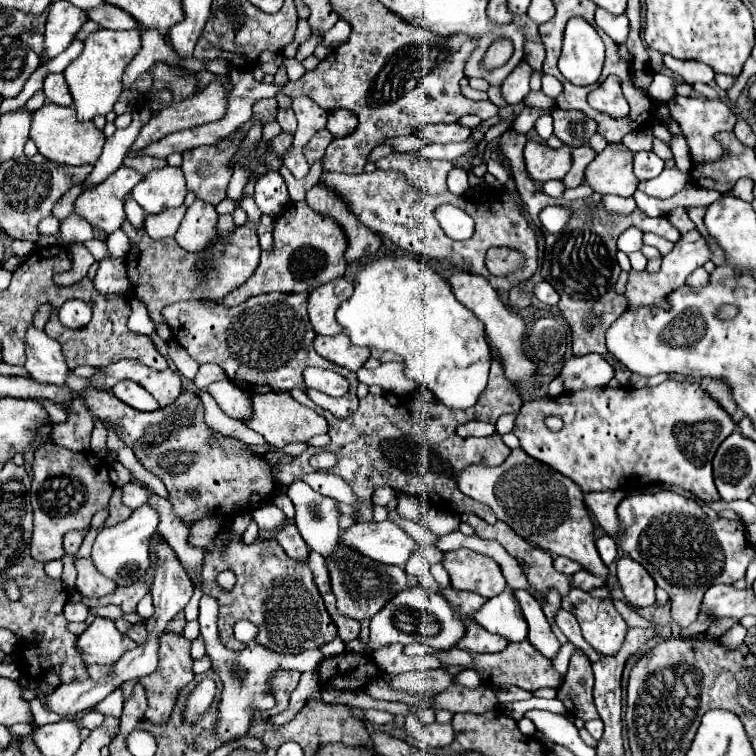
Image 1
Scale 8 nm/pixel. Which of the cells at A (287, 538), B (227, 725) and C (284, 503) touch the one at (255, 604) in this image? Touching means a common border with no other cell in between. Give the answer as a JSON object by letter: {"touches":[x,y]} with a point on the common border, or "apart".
{"A":{"touches":[287,553]},"B":{"touches":[217,627]},"C":"apart"}

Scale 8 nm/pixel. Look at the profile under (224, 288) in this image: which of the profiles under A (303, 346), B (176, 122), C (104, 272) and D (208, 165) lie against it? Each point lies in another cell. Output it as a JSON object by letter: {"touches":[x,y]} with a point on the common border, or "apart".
{"A":{"touches":[170,304]},"B":"apart","C":{"touches":[127,276]},"D":"apart"}

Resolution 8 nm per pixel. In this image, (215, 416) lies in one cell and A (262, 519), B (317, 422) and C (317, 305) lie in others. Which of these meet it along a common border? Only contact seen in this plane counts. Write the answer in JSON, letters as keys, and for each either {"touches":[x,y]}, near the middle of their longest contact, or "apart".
{"A":"apart","B":{"touches":[257,433]},"C":"apart"}

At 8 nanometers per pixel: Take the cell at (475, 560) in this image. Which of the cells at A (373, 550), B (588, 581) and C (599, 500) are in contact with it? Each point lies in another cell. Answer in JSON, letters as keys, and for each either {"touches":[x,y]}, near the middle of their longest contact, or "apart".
{"A":"apart","B":"apart","C":"apart"}

